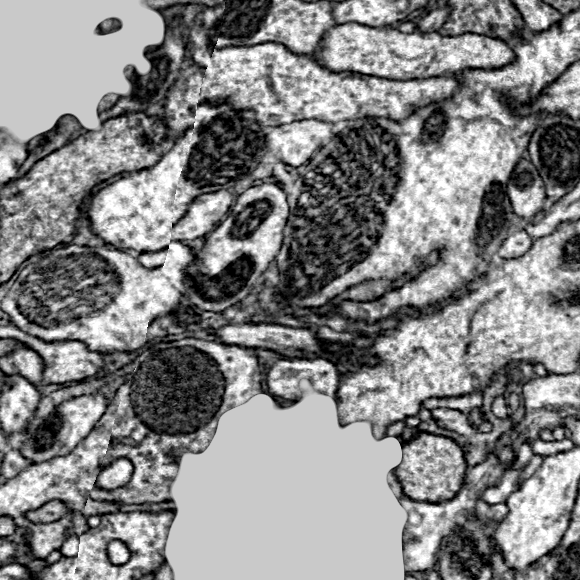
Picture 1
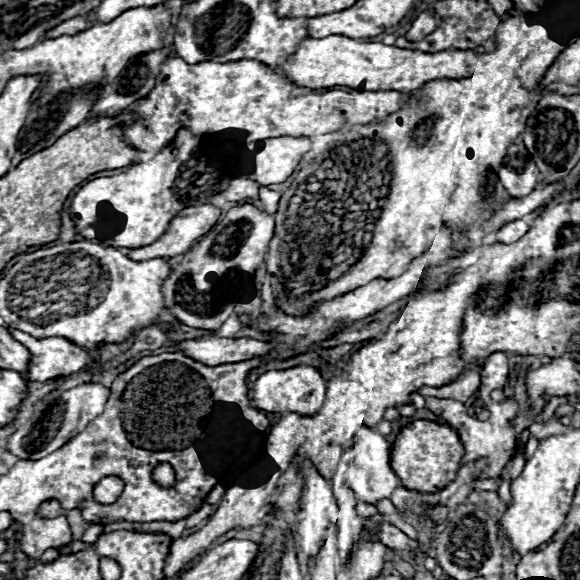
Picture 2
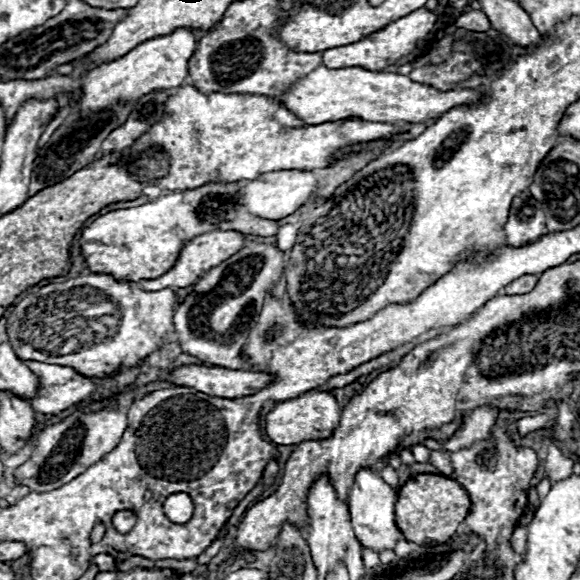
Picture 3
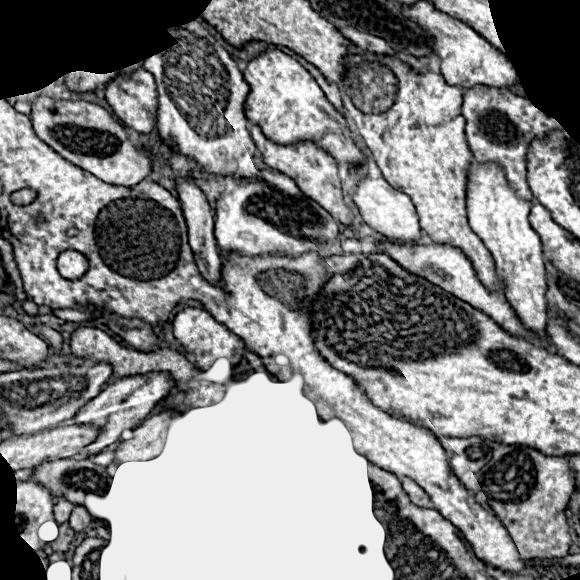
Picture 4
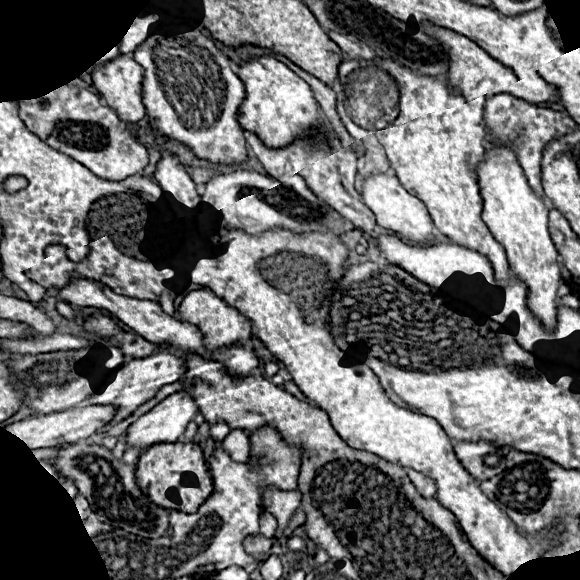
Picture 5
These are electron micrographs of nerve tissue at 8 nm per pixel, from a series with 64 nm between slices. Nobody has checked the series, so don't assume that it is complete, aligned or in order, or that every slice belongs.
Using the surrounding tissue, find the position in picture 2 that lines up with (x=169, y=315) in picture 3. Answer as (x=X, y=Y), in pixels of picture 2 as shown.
(x=153, y=282)

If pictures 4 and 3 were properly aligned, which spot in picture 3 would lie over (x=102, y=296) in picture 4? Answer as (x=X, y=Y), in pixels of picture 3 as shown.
(x=219, y=493)

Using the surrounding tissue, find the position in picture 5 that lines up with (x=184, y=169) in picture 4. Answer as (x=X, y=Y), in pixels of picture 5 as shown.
(x=172, y=163)

